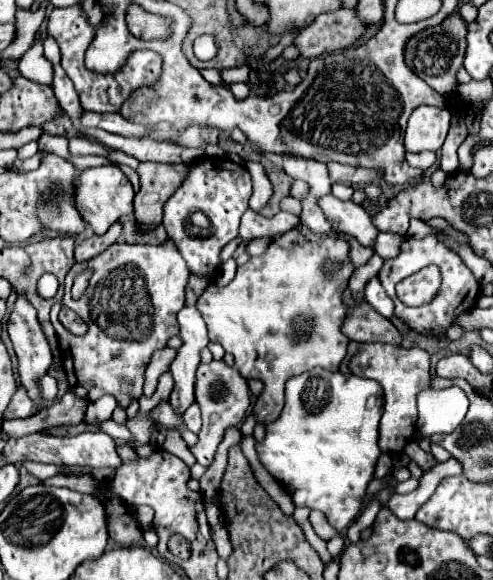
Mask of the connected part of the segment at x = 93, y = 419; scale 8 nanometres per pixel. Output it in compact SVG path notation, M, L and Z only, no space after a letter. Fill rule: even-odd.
M98 399L88 403L86 407L86 415L84 415L84 423L88 425L100 425L102 421L108 421L112 417L112 411L116 409L116 401L114 399Z

